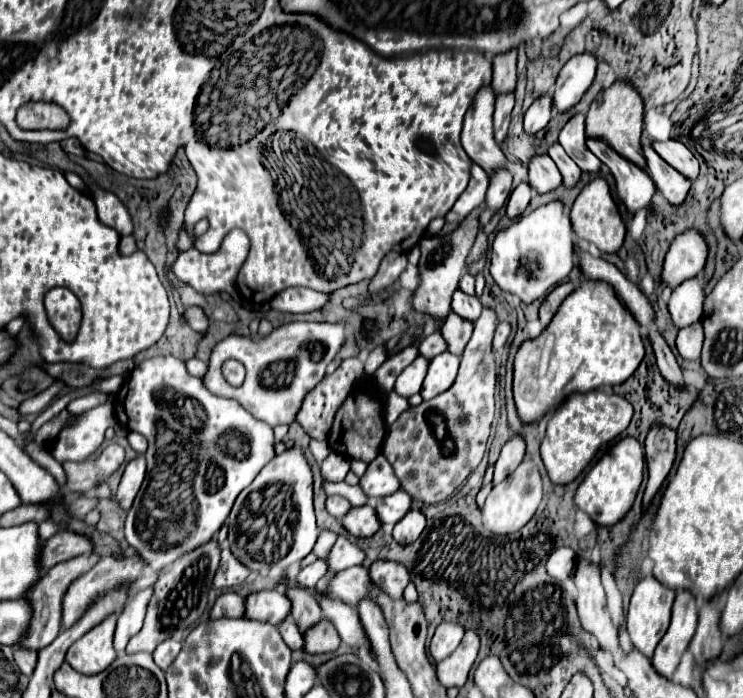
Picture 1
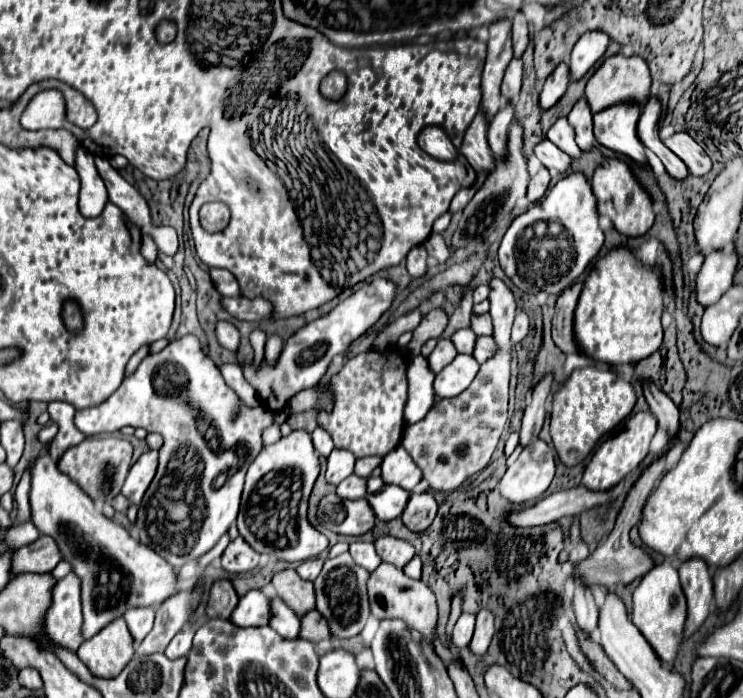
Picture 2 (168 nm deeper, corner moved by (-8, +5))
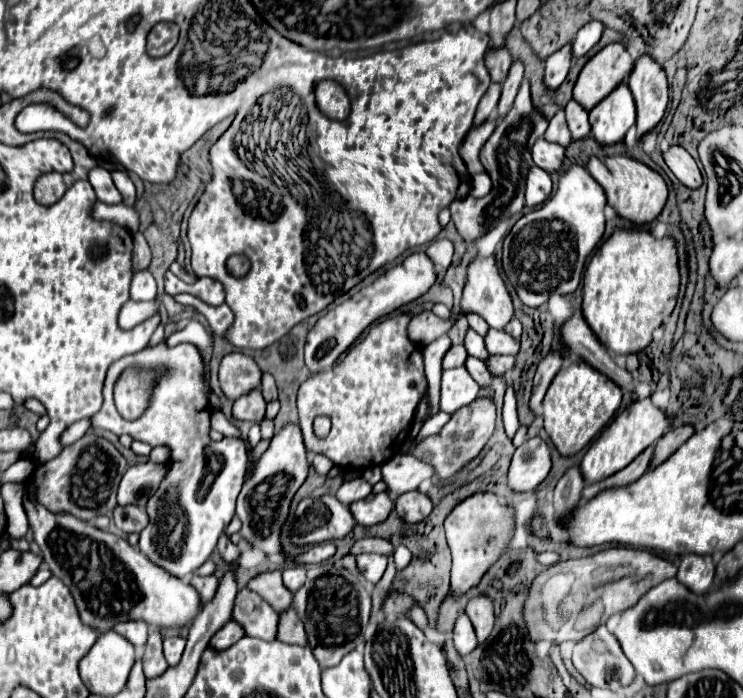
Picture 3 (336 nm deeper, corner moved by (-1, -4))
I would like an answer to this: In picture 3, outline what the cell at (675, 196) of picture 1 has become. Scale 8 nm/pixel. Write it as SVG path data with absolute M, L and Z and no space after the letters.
M640 56L628 76L628 86L636 102L636 130L642 140L662 120L668 106L668 82L660 64L650 56Z

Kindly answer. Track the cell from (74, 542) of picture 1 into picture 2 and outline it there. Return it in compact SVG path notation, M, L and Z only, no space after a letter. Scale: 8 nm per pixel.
M39 537L35 543L29 543L17 549L11 557L11 573L49 573L61 561L57 543L51 537Z

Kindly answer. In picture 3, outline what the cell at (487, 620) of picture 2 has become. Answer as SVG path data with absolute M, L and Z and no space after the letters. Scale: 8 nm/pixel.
M476 596L468 602L466 606L466 614L476 630L478 642L484 642L494 626L494 608L492 608L492 600L488 600L488 596Z

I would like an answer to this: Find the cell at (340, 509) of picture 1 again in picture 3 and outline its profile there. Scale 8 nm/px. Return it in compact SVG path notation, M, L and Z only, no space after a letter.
M356 478L356 480L350 480L350 482L344 482L338 492L336 492L336 498L350 506L352 502L358 502L358 500L364 500L366 496L370 496L372 492L372 486L364 480L364 478Z

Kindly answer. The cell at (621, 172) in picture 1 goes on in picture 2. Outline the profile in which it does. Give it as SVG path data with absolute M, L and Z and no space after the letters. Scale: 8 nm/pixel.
M637 101L617 103L595 113L593 115L595 139L605 147L635 159L637 163L645 163L647 157L637 137L639 113L641 113L641 107Z

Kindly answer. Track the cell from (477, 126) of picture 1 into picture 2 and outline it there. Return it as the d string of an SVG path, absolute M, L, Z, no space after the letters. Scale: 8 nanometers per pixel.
M497 19L489 25L489 41L487 41L487 63L483 71L483 101L481 109L487 117L493 117L501 107L499 85L505 73L507 63L513 59L513 43L511 43L511 19Z

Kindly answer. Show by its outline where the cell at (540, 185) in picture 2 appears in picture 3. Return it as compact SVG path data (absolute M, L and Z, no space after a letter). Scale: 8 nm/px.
M532 166L526 180L526 206L536 208L540 206L552 192L552 182L548 172L538 166Z

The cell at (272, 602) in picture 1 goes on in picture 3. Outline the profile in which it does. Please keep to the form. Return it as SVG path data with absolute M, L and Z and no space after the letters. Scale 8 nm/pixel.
M228 620L214 636L212 636L212 640L210 640L210 644L214 646L214 648L220 648L220 650L224 650L224 648L228 648L228 646L232 646L236 640L240 640L244 636L244 628L242 628L242 624L238 624L236 620Z

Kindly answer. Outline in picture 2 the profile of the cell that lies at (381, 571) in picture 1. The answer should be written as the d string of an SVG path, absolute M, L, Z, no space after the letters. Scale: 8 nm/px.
M391 535L379 537L373 543L375 543L375 549L377 549L377 555L383 561L393 563L395 567L403 567L415 555L415 549L411 547L411 543L407 543L403 539L395 539Z

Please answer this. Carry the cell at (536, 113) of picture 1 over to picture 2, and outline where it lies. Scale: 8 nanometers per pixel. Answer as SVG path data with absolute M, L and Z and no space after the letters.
M559 63L559 67L555 67L555 71L547 77L545 85L543 85L543 91L541 91L541 97L539 97L539 103L543 109L549 109L553 107L565 93L569 85L569 67L567 63Z

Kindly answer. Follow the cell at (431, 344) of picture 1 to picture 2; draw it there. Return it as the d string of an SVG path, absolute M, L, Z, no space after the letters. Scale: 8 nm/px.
M459 329L451 341L455 343L457 351L459 353L467 353L467 355L473 355L473 349L475 349L475 341L477 341L477 335L471 331L471 329Z

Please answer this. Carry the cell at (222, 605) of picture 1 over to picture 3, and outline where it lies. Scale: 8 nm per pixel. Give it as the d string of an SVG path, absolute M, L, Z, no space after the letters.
M212 574L212 576L192 576L192 580L190 580L190 584L196 588L196 592L200 594L200 602L202 602L202 606L204 604L208 604L212 598L214 598L214 594L216 594L216 590L218 590L218 584L220 584L220 580Z

